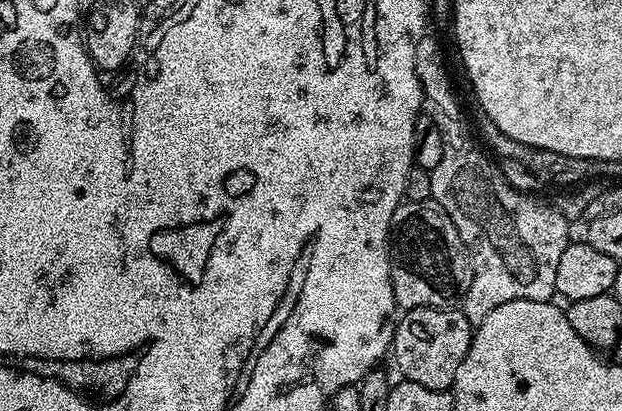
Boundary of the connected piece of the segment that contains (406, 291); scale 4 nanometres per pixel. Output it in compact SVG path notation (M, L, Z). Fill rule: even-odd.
M432 199L428 201L402 200L397 206L395 215L391 215L389 224L389 274L393 284L393 300L402 310L419 307L435 307L436 309L452 309L466 300L469 285L475 280L471 272L471 258L465 244L459 239L459 231L455 231L455 223Z

